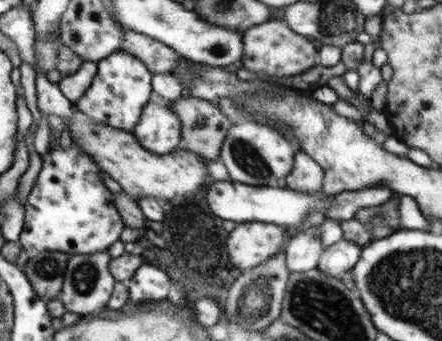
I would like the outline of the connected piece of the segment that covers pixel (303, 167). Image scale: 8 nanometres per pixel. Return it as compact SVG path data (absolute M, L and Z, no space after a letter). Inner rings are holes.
M295 150L294 166L289 176L285 178L286 186L290 189L314 193L322 188L325 173L321 166L301 150Z

